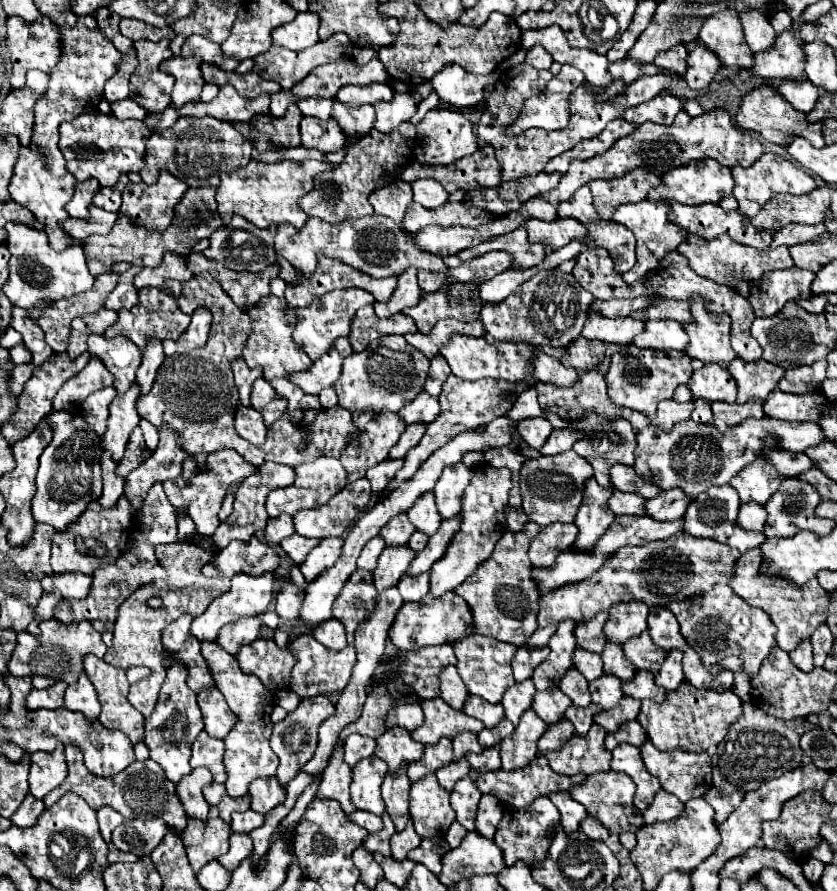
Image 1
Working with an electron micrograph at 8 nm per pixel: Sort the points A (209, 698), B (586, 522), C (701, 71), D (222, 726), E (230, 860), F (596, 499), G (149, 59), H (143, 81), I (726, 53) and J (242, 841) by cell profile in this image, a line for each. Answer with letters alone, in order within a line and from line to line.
A D
B F
C
E J
G H
I

